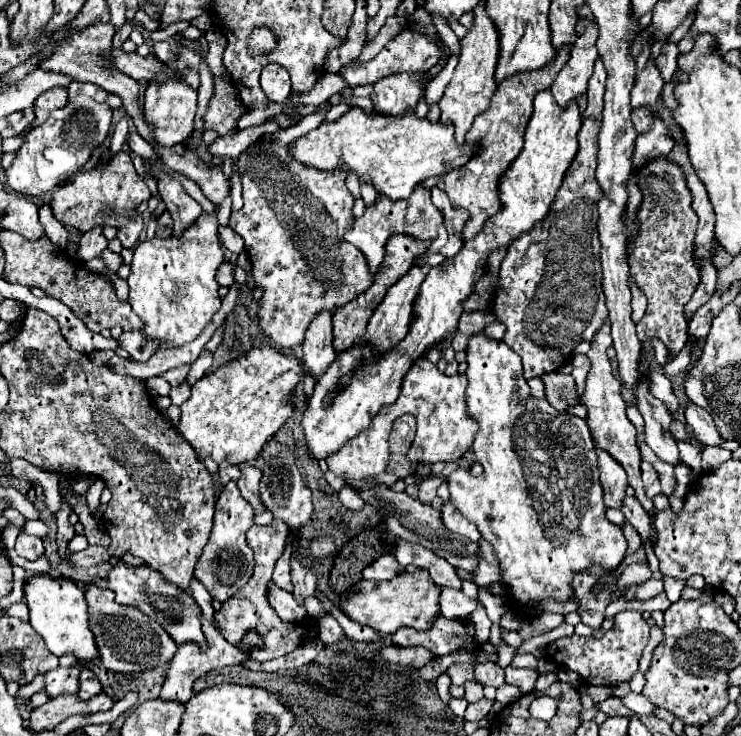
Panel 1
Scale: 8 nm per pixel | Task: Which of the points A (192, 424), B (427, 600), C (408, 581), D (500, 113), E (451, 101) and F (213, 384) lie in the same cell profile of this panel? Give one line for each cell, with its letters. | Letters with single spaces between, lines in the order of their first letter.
A F
B C
D
E

